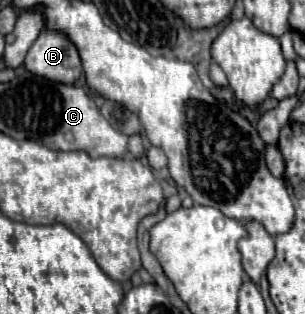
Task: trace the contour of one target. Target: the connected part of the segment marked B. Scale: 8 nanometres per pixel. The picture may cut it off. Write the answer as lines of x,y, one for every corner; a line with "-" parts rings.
44,29
28,49
24,67
56,83
76,83
82,75
82,63
76,47
64,33

